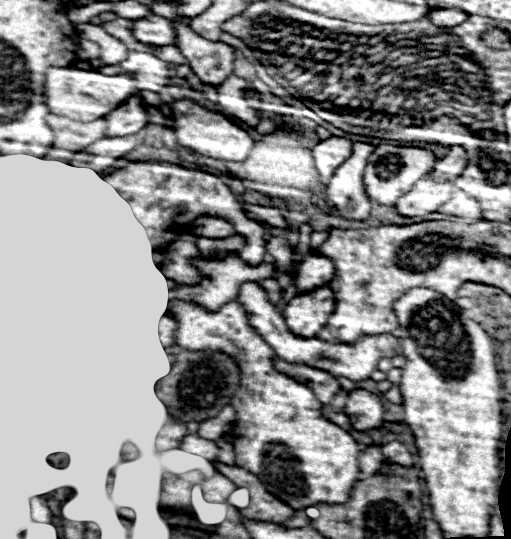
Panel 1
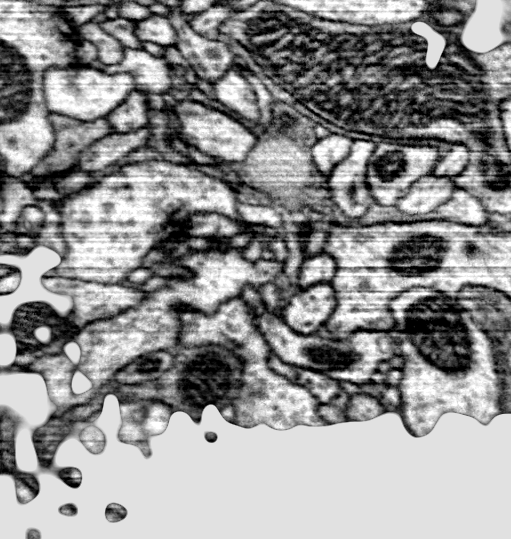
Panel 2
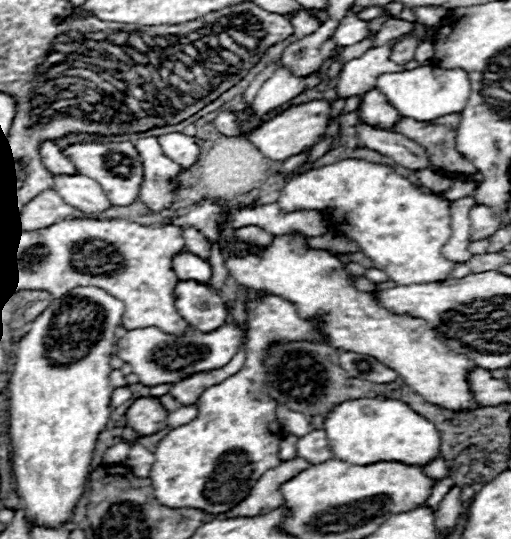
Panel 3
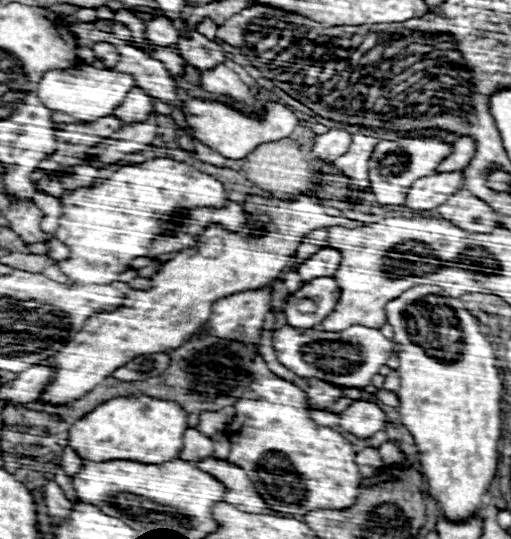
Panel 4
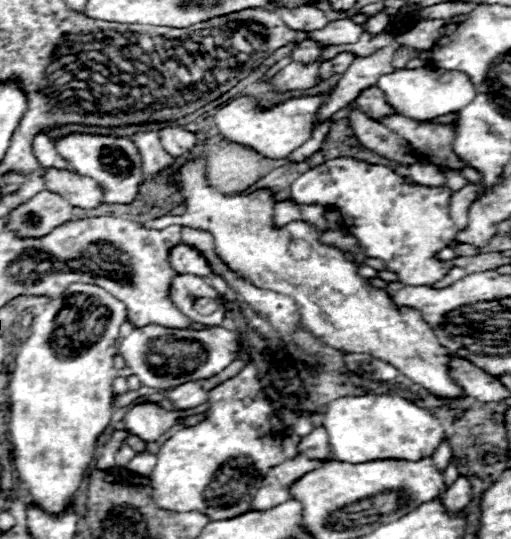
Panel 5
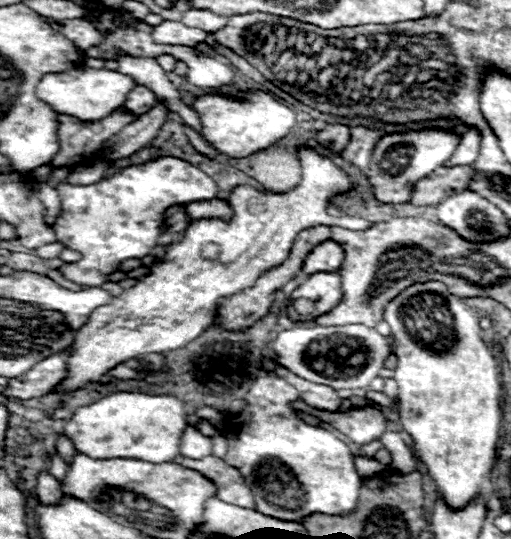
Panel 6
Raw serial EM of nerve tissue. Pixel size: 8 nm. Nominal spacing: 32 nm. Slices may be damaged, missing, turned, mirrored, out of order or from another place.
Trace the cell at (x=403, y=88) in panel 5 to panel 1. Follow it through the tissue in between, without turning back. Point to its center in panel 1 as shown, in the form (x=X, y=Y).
(x=86, y=96)

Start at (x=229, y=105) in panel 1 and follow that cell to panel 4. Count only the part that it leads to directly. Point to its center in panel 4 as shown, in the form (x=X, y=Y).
(x=220, y=80)

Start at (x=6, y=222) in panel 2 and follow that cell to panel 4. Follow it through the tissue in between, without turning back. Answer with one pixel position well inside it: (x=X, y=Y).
(x=24, y=140)

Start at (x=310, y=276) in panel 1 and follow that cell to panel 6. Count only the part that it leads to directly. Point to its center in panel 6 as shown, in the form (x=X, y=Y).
(x=329, y=256)

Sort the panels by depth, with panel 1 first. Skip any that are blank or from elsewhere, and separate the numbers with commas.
1, 2, 3, 4, 5, 6

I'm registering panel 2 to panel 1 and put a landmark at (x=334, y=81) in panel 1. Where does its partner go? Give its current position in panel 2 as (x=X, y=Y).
(x=334, y=81)

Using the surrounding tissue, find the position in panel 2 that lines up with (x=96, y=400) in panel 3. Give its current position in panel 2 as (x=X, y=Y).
(x=414, y=400)

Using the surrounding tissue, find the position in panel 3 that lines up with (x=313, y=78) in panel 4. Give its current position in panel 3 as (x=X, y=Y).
(x=197, y=78)

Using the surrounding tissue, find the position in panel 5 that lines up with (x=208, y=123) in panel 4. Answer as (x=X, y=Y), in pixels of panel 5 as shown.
(x=302, y=123)

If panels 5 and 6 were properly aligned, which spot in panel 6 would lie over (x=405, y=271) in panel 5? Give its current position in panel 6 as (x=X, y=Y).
(x=105, y=271)

